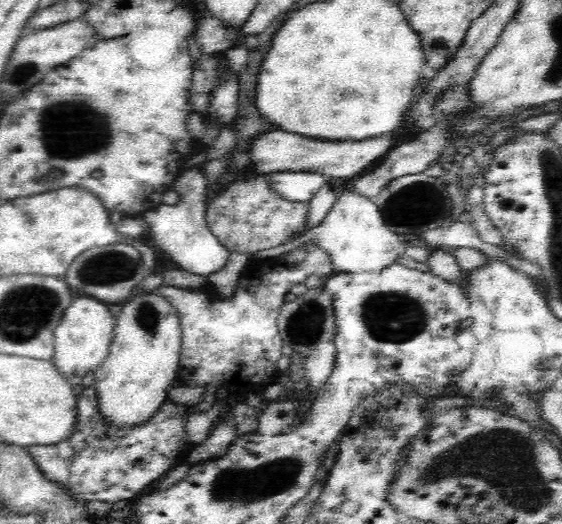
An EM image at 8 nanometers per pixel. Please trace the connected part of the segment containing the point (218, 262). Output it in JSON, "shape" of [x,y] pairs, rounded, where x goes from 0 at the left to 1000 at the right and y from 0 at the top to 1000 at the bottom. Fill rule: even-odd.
{"shape":[[[351,317],[351,321],[336,321],[322,328],[319,340],[308,347],[308,363],[319,370],[319,385],[311,393],[286,389],[276,401],[251,408],[247,416],[265,427],[276,477],[283,481],[290,477],[294,489],[308,492],[308,500],[315,500],[333,519],[375,527],[379,519],[390,519],[393,511],[400,511],[411,477],[400,473],[368,435],[365,408],[368,408],[375,378],[372,378],[372,351],[361,324]]]}

